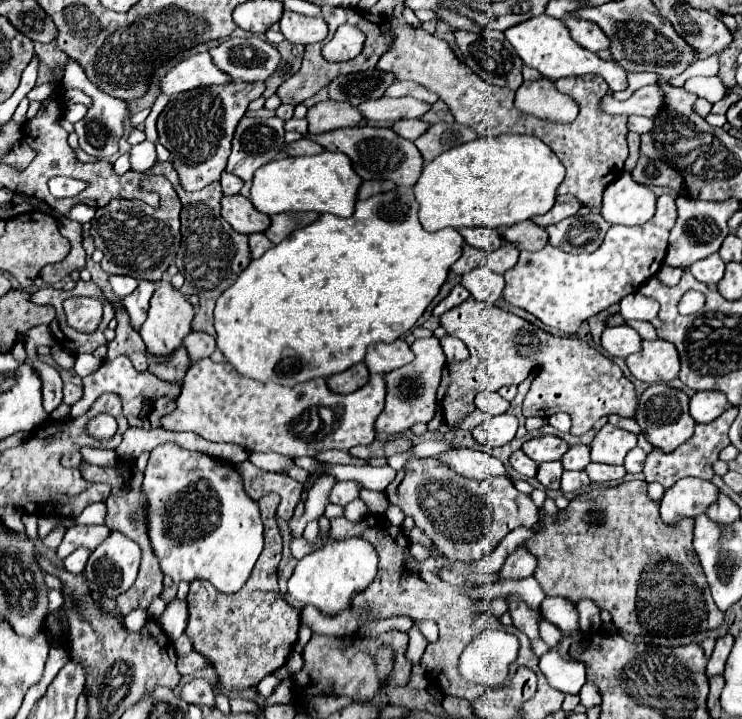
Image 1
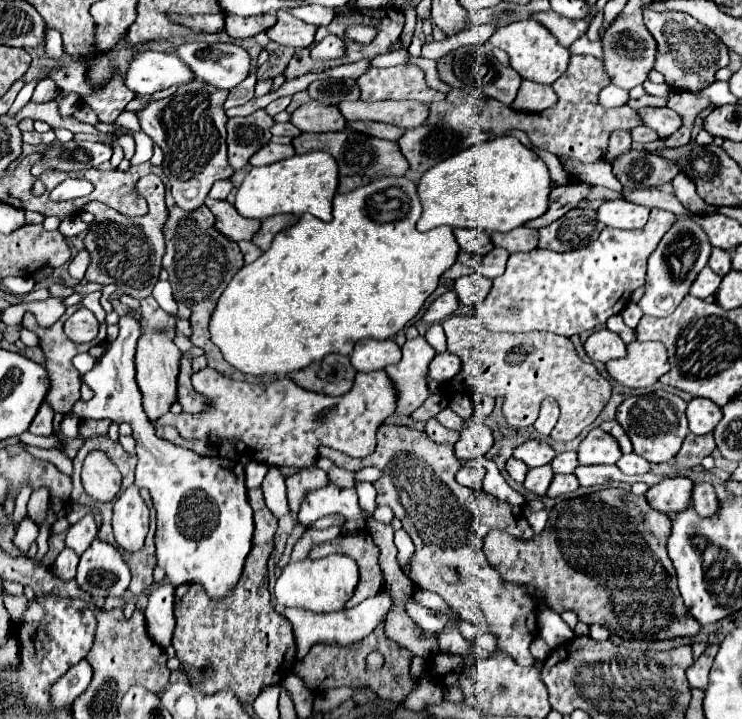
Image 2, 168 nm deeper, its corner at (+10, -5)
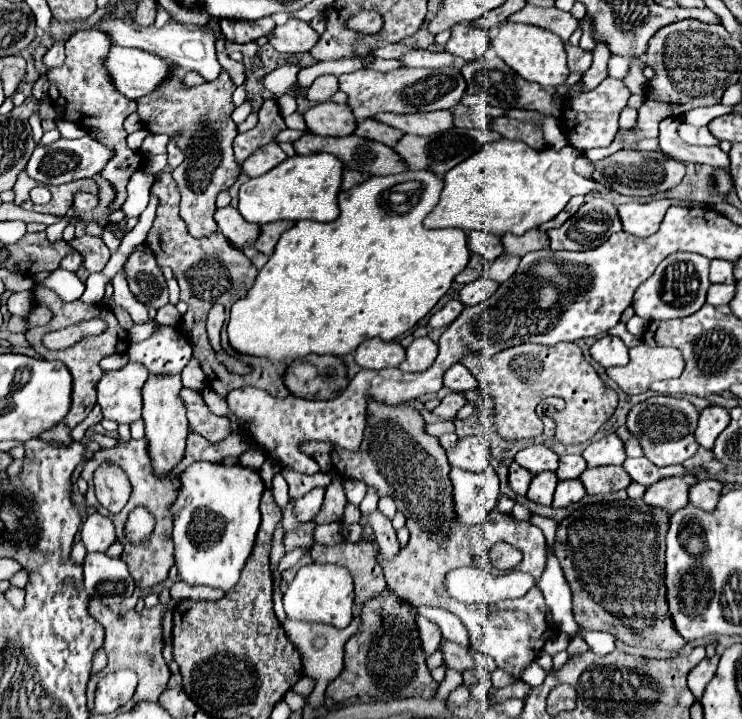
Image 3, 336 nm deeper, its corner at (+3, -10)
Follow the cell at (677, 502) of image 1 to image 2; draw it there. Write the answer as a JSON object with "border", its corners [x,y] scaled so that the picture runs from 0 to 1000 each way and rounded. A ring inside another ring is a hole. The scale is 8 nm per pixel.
{"border":[[[927,663],[898,666],[876,677],[871,694],[881,708],[898,713],[900,719],[911,719],[916,711],[933,705],[933,677],[935,672]]]}

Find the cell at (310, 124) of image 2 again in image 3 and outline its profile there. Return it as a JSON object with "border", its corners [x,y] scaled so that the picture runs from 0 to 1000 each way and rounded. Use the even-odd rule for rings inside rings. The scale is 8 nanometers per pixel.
{"border":[[[433,142],[411,159],[414,181],[430,189],[468,189],[481,178],[481,167],[468,145]]]}

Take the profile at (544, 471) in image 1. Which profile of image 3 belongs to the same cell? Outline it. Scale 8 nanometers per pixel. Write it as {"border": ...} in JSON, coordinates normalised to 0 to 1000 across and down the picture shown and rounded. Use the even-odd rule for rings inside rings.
{"border":[[[729,656],[729,659],[718,662],[716,676],[713,676],[713,684],[710,684],[710,693],[713,693],[716,698],[743,704],[743,698],[745,698],[745,684],[748,684],[751,670],[753,670],[753,668],[751,668],[748,656]]]}

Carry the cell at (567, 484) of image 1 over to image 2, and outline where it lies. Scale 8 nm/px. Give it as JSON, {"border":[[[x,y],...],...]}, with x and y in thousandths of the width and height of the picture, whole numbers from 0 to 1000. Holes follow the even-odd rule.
{"border":[[[747,661],[744,672],[741,672],[741,680],[739,680],[739,691],[752,691],[752,688],[760,688],[760,686],[768,686],[768,683],[776,683],[782,675],[779,675],[779,666],[776,661]]]}

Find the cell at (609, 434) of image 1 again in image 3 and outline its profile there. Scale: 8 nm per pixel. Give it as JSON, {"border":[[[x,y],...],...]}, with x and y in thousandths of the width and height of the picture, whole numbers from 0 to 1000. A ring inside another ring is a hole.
{"border":[[[821,604],[799,618],[794,618],[786,626],[786,637],[791,640],[791,648],[821,648],[821,645],[840,645],[842,643],[842,623],[832,604]]]}

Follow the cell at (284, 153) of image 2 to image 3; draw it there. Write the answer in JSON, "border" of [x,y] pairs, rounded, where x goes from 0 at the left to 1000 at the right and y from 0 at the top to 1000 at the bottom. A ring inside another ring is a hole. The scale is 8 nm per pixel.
{"border":[[[365,197],[365,200],[357,200],[354,206],[344,209],[327,228],[325,228],[325,236],[333,242],[333,245],[352,245],[357,239],[363,239],[365,234],[371,234],[373,228],[379,228],[379,223],[387,220],[384,211],[376,206],[376,200]]]}

